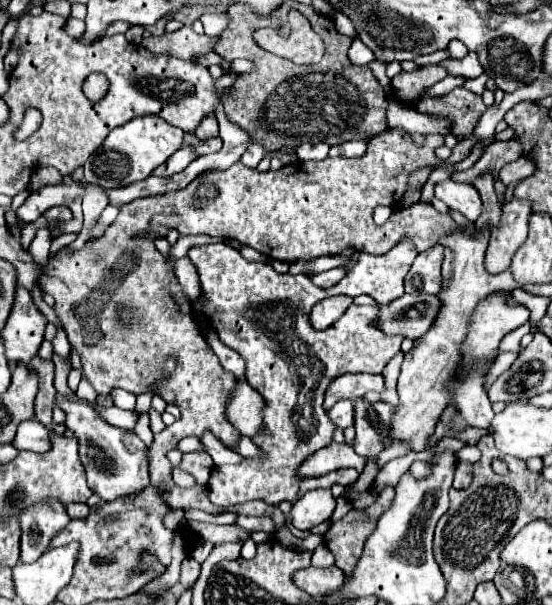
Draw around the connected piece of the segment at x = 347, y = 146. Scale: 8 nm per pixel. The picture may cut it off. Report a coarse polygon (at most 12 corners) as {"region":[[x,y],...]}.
{"region":[[368,139],[330,149],[330,157],[362,157]]}

